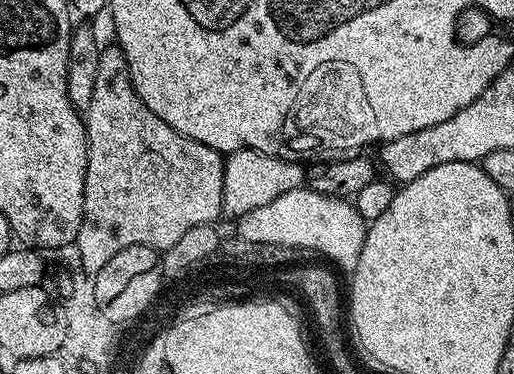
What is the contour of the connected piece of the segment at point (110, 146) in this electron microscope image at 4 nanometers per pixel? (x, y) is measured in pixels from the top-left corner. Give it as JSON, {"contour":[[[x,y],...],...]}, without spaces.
{"contour":[[[115,43],[105,44],[98,55],[98,71],[94,82],[94,96],[90,98],[90,107],[87,109],[86,116],[84,117],[84,126],[88,129],[88,162],[86,163],[86,187],[84,188],[84,218],[82,219],[82,227],[78,231],[74,242],[74,250],[76,249],[77,255],[80,256],[80,265],[84,268],[81,270],[85,274],[96,274],[99,269],[106,267],[106,263],[110,263],[110,259],[114,259],[114,255],[118,255],[118,251],[126,251],[126,247],[145,245],[151,249],[163,251],[174,247],[174,243],[178,243],[178,239],[182,239],[182,235],[186,235],[186,231],[190,231],[190,227],[211,225],[219,222],[219,217],[222,217],[224,213],[222,183],[224,182],[225,154],[220,153],[214,147],[206,147],[206,143],[198,143],[194,139],[190,139],[186,135],[174,131],[174,127],[170,127],[170,123],[158,119],[158,115],[154,115],[154,111],[150,111],[150,107],[146,107],[146,103],[142,103],[142,99],[136,94],[132,86],[124,53],[120,50],[119,45]]]}

